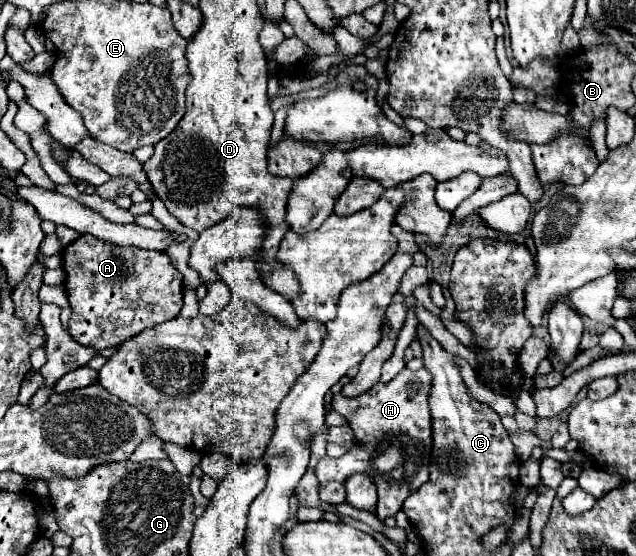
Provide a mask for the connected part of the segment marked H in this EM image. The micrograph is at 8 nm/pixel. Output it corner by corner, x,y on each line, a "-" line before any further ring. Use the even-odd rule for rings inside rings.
404,368
394,380
388,384
376,382
372,390
356,396
346,398
342,394
334,394
332,408
344,416
348,422
354,422
352,428
356,432
356,444
350,452
346,452
340,458
322,458
316,466
316,476
320,484
326,484
330,480
346,482
348,476
356,472
368,472
376,486
378,486
378,510
376,516
384,520
386,516
394,516
402,502
416,492
424,482
428,482
428,464
430,464
430,450
432,450
432,420
430,420
430,408
428,408
428,392
430,392
432,376
426,368
420,368
416,372
-
388,448
400,448
406,456
406,470
402,480
384,478
374,466
374,456
386,452

